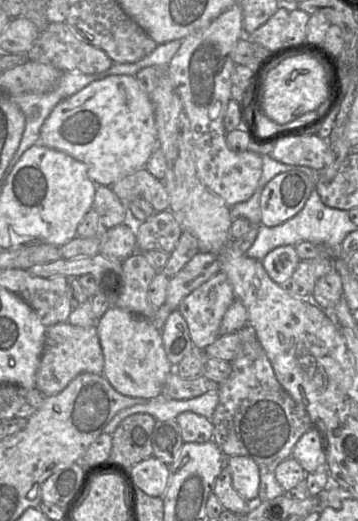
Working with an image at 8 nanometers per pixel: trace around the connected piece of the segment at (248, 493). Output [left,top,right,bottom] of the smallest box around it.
[226,456,260,501]

